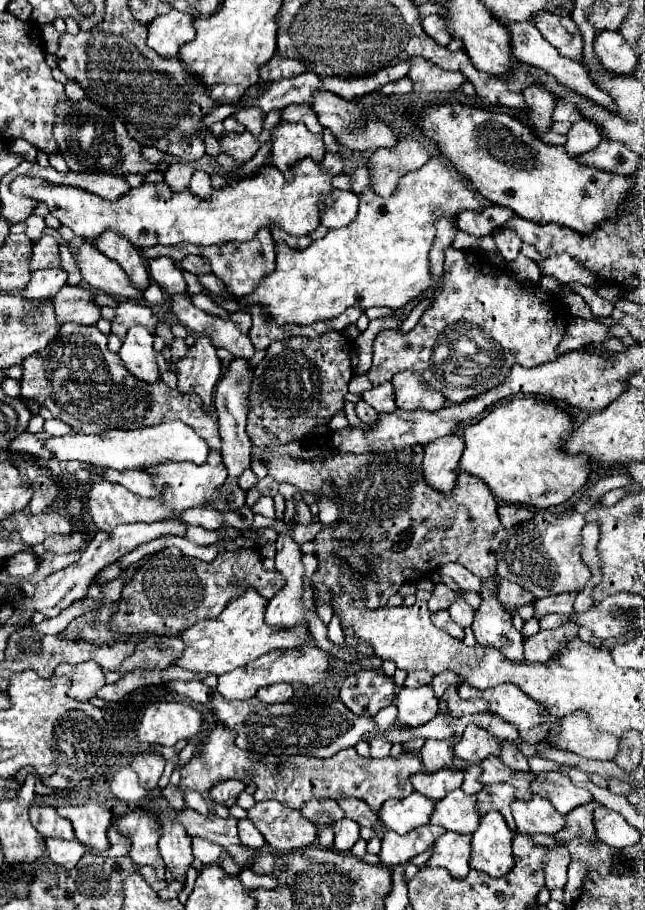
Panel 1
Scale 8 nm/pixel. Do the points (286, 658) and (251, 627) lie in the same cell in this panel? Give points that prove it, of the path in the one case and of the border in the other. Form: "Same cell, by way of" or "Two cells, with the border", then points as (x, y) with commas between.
Two cells, with the border (218, 676), (229, 673), (238, 667), (247, 666), (249, 662), (259, 659), (270, 651), (293, 649), (307, 644)

